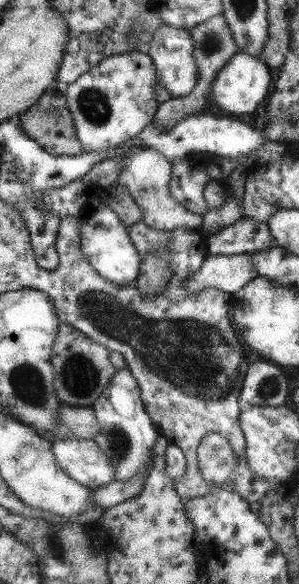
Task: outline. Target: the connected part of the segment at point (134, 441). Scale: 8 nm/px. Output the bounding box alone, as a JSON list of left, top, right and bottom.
[90,367,158,481]

